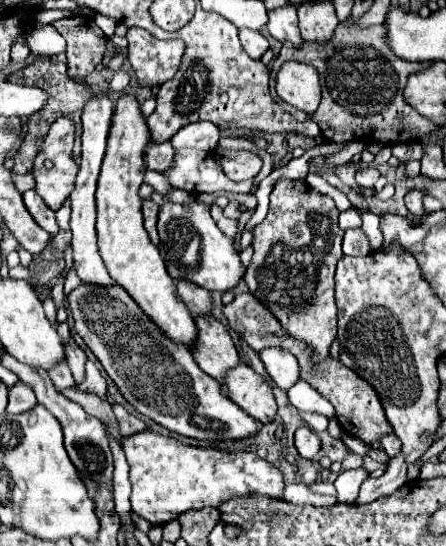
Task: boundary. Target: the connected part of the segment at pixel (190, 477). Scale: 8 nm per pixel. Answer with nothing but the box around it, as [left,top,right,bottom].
[122,430,284,526]

